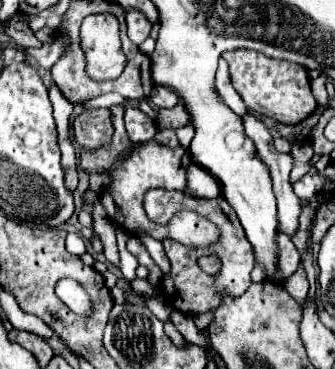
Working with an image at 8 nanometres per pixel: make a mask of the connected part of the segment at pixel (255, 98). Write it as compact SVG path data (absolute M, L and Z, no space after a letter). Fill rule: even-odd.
M255 50L223 52L223 58L229 62L233 88L239 92L239 96L243 98L251 112L269 116L283 124L299 124L301 120L315 112L317 100L311 92L309 74L301 64L267 58Z

